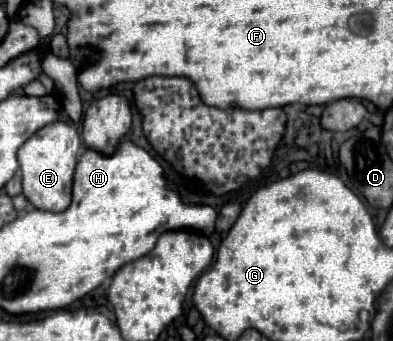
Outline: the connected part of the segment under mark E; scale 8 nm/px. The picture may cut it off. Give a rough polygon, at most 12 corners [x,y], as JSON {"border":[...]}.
{"border":[[66,122],[18,150],[24,196],[60,212],[72,200],[82,142]]}

